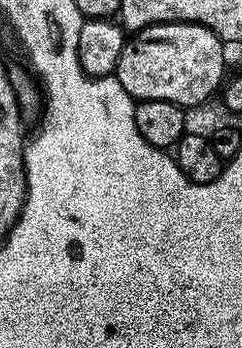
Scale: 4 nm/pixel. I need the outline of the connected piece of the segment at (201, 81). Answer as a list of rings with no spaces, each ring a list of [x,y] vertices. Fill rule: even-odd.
[[[153,24],[141,28],[127,39],[120,54],[116,75],[120,86],[124,86],[124,90],[128,90],[128,94],[134,97],[135,101],[163,100],[181,104],[183,109],[190,110],[193,104],[202,104],[214,91],[214,95],[219,91],[224,80],[222,71],[226,68],[225,62],[222,61],[222,48],[224,49],[223,41],[202,24]]]

